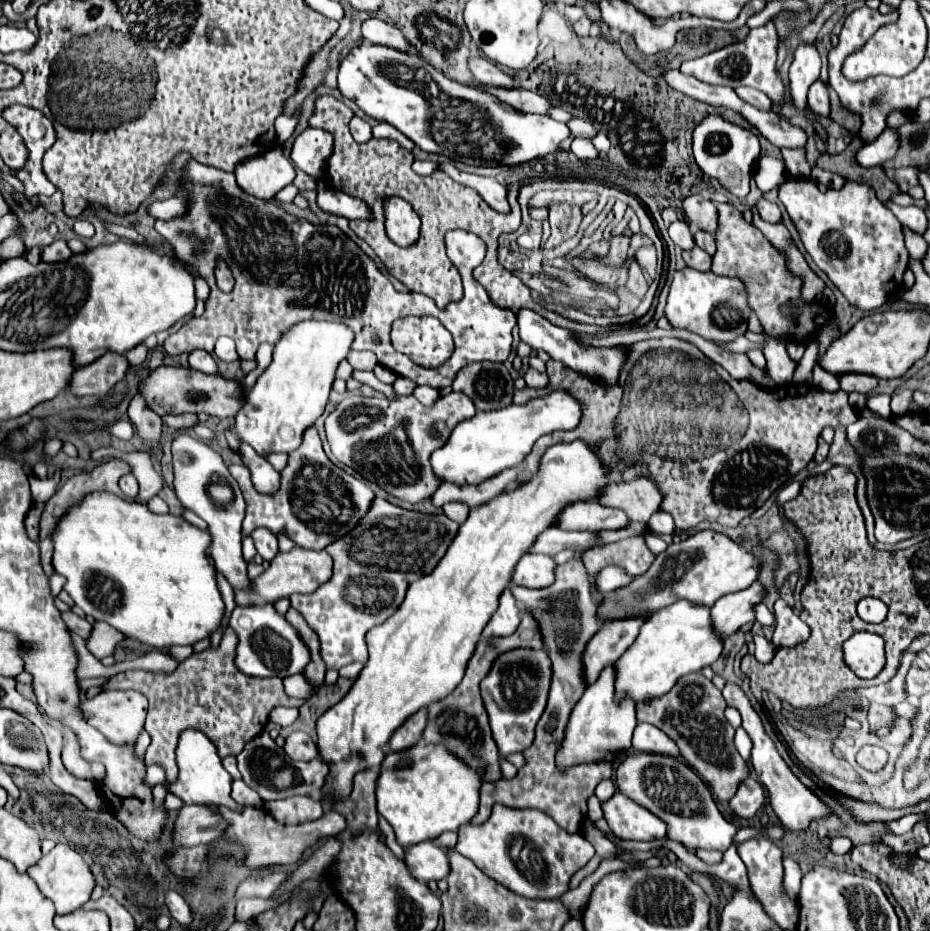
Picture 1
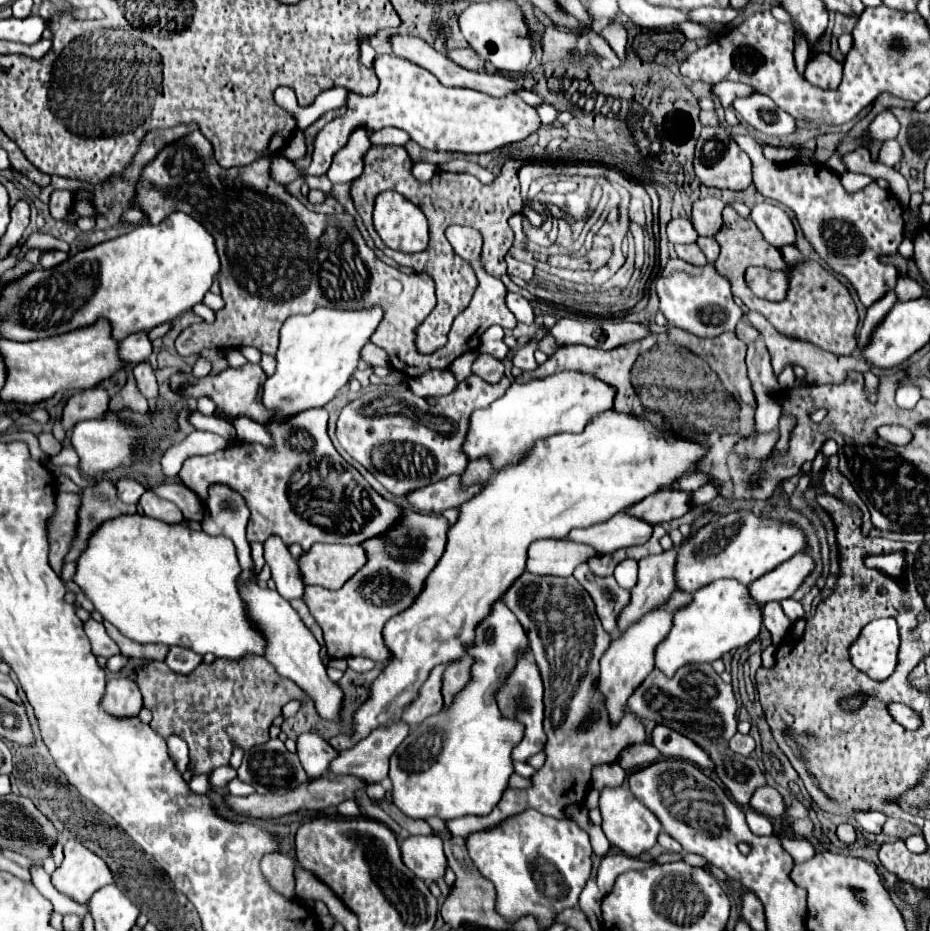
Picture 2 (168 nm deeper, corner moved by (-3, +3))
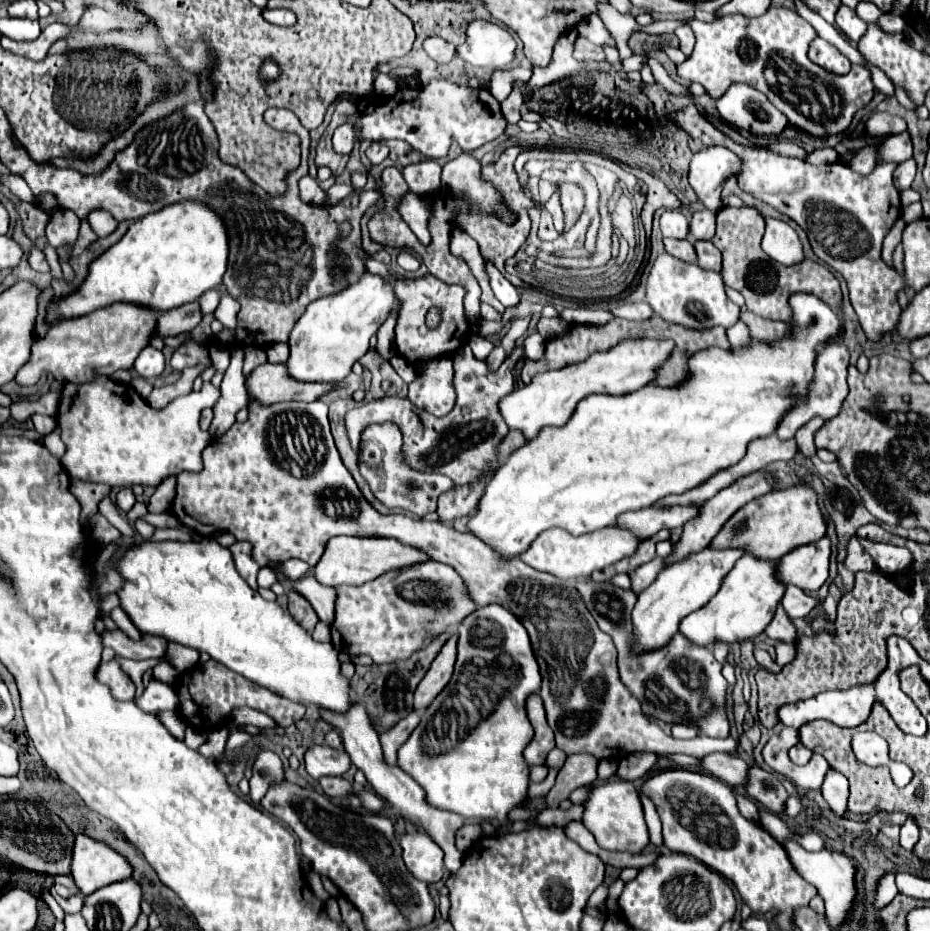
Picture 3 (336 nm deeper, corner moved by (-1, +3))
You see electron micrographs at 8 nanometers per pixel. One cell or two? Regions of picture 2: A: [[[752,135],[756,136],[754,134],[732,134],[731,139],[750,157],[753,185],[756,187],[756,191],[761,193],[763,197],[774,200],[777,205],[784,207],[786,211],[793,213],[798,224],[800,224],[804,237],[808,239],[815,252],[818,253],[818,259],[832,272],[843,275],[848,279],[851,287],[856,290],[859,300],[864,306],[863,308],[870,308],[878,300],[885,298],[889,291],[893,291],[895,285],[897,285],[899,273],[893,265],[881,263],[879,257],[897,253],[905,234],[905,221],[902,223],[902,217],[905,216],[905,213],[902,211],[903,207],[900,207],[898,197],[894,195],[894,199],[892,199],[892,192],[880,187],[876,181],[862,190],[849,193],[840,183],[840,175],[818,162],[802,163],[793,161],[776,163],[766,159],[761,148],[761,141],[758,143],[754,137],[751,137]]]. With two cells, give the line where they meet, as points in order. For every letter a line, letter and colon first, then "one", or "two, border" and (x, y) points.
A: one

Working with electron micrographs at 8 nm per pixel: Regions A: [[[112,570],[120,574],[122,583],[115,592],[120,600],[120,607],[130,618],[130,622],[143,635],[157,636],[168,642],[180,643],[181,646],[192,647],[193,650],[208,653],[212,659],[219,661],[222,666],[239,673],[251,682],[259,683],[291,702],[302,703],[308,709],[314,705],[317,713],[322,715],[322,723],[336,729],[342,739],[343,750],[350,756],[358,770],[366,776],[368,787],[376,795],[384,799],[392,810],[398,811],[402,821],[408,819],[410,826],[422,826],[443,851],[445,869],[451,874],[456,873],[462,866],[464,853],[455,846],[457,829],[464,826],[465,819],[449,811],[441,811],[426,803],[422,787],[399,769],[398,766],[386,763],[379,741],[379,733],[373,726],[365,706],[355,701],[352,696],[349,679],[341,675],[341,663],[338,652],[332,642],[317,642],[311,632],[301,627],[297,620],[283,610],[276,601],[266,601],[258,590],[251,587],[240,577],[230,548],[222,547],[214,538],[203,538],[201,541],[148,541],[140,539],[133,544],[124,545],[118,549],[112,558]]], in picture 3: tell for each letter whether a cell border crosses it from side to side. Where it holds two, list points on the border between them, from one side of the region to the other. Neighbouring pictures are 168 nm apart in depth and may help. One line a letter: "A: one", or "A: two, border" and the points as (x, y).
A: two, border (354, 699), (344, 712), (322, 708), (317, 709)

